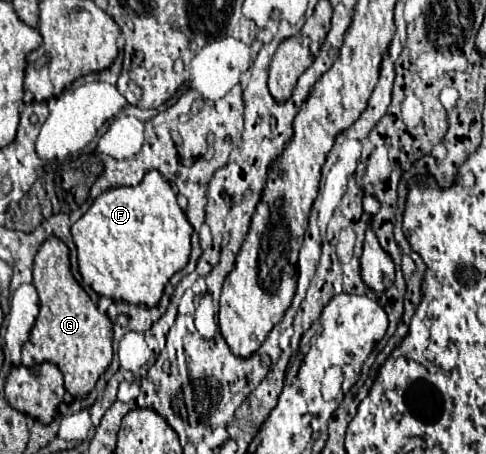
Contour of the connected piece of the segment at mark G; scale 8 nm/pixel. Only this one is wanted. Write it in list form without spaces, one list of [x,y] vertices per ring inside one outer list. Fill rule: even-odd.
[[[56,236],[46,238],[34,258],[34,286],[40,296],[40,314],[28,342],[22,346],[22,364],[26,368],[44,362],[56,364],[64,374],[64,388],[74,398],[86,398],[112,362],[112,322],[98,312],[96,304],[72,276],[70,250]]]

